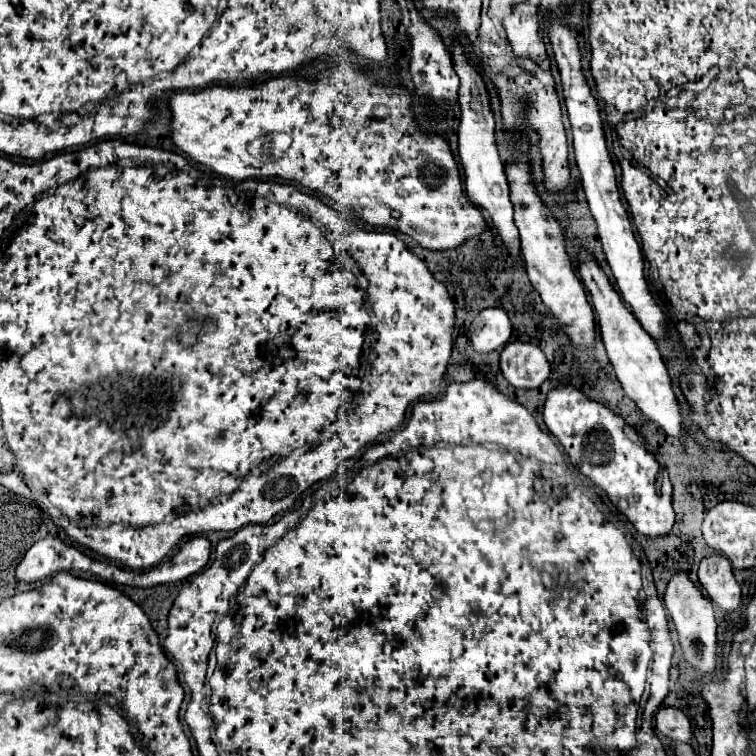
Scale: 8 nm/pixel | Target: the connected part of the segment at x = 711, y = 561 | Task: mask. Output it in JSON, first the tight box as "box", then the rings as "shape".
{"box":[698,554,742,614],"shape":[[[712,554],[702,560],[698,570],[698,580],[706,596],[712,600],[712,604],[718,606],[720,612],[728,614],[740,608],[740,602],[742,602],[740,584],[732,574],[730,562],[720,554]]]}

